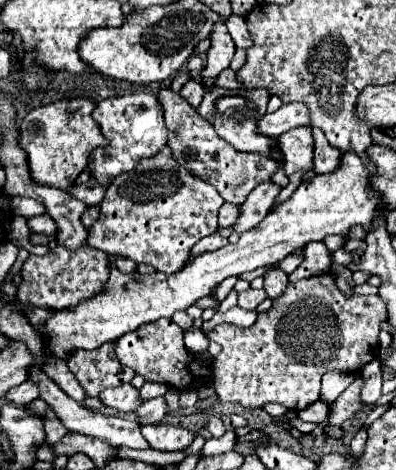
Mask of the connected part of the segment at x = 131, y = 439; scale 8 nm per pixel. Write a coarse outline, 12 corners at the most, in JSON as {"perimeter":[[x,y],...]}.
{"perimeter":[[41,369],[31,381],[61,423],[115,447],[149,449],[139,423],[69,399]]}

